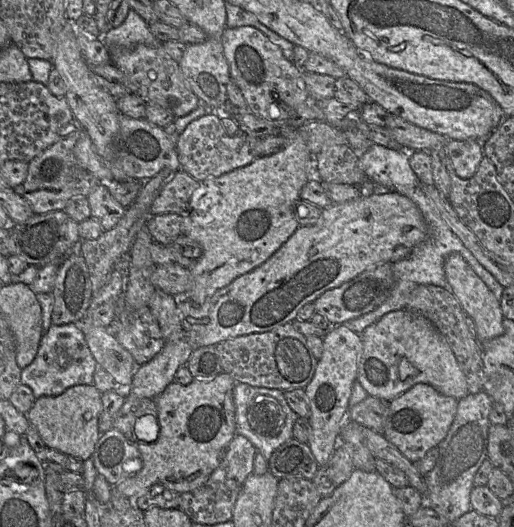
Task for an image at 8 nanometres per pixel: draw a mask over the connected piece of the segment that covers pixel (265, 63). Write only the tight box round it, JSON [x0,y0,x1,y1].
[221,27,310,126]

